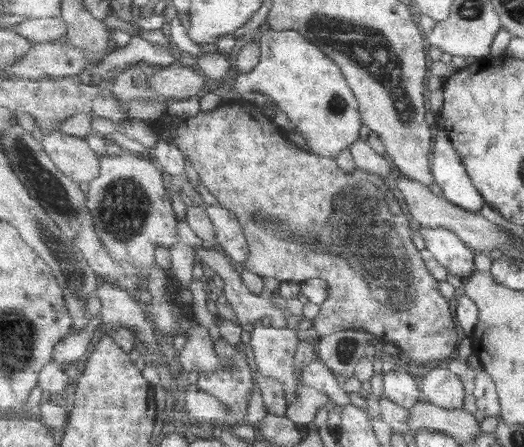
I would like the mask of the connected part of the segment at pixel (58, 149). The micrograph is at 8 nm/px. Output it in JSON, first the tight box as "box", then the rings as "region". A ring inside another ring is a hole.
{"box":[43,130,101,184],"region":[[[62,130],[45,131],[43,148],[53,162],[78,184],[90,184],[101,172],[101,158],[87,142]]]}

